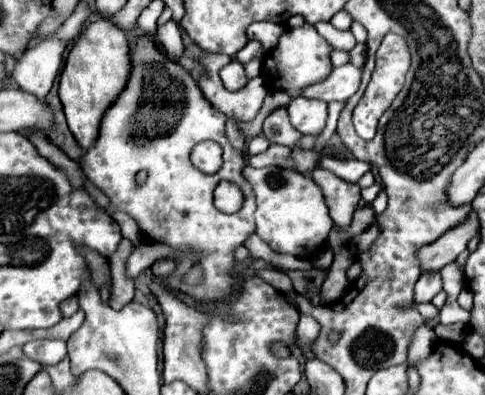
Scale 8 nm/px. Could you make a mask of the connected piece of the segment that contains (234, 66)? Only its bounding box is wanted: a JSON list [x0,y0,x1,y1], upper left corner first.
[220,61,248,91]

